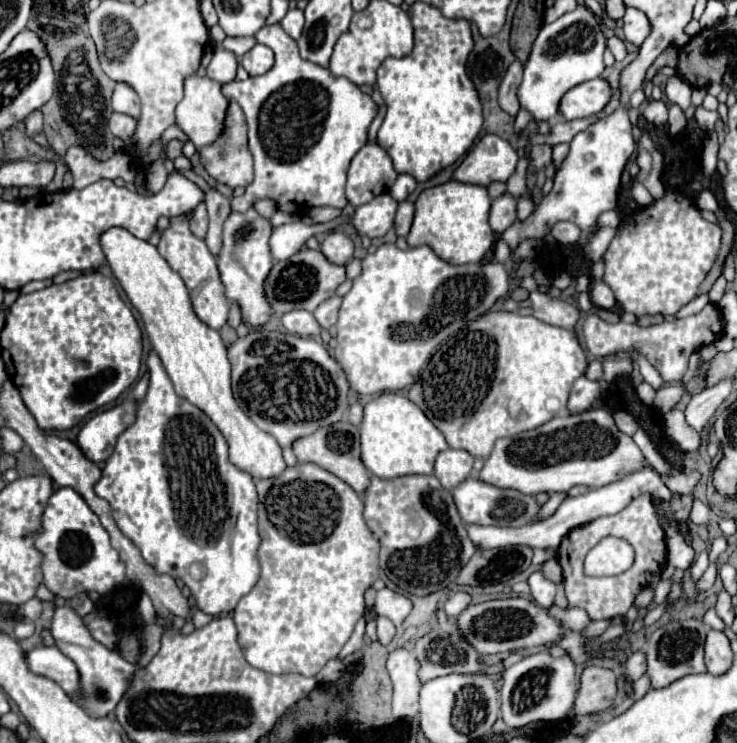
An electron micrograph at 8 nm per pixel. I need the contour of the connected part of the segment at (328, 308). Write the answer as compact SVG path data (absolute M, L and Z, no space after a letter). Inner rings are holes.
M331 296L329 300L325 300L317 310L315 310L315 318L319 322L321 328L331 328L337 322L337 312L341 306L341 298L339 296Z

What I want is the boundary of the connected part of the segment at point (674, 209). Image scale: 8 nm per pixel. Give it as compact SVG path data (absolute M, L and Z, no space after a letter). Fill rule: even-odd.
M667 190L663 198L657 198L651 206L645 206L643 210L623 220L619 234L613 238L611 246L603 256L605 260L603 282L613 290L615 300L623 306L625 312L631 312L635 316L645 314L675 316L681 306L689 304L695 298L697 288L705 280L707 272L713 268L719 250L721 250L721 226L707 222L701 216L701 210L691 202L691 198L687 198L681 192Z

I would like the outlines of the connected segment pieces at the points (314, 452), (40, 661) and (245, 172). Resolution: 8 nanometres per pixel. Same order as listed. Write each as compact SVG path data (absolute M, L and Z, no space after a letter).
M343 420L339 424L333 424L329 428L321 428L313 432L311 436L305 436L293 444L293 452L299 462L315 462L327 472L335 474L343 482L347 482L357 494L365 492L365 486L369 486L369 472L365 470L361 462L361 440L359 440L359 428L355 428L351 422Z
M37 646L27 652L27 662L35 674L55 680L67 694L77 694L77 666L55 646Z
M229 104L227 110L227 120L225 120L225 132L215 140L215 144L205 146L199 150L201 152L201 162L207 168L207 172L217 178L221 184L227 184L231 188L237 186L247 186L253 180L253 158L247 146L247 126L245 126L245 116L237 104Z

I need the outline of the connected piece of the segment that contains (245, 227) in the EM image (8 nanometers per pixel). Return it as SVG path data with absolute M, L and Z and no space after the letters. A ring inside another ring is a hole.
M249 208L247 212L231 212L223 224L223 246L217 254L217 268L225 288L225 298L239 306L243 324L249 328L261 328L273 314L269 298L265 298L265 278L275 264L269 248L271 232L273 226L269 218L261 216L255 208Z

